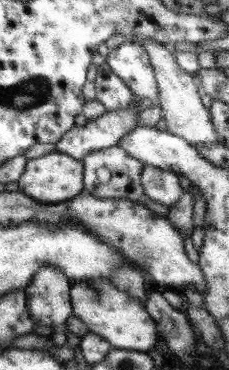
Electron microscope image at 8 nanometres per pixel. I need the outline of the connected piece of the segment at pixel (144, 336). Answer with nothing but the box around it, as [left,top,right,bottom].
[70,278,159,352]

